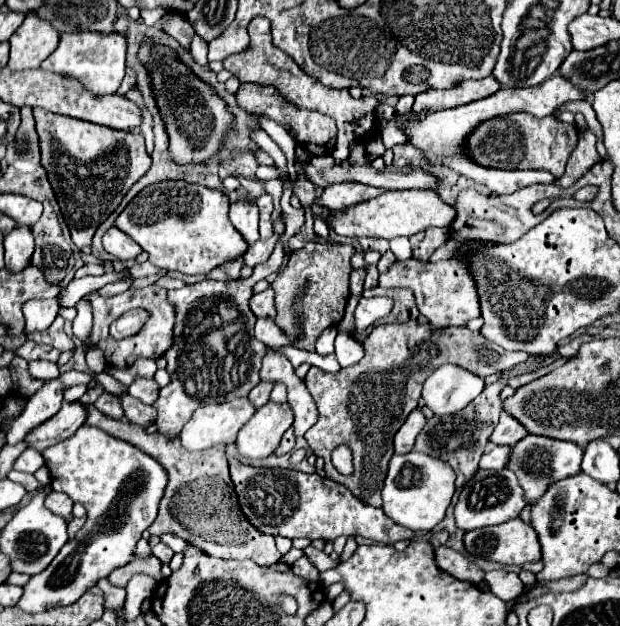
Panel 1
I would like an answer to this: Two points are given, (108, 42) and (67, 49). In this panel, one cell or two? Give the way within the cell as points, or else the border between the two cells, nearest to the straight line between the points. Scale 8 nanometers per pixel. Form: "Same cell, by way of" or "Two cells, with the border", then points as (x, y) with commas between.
Same cell, by way of (88, 47)

